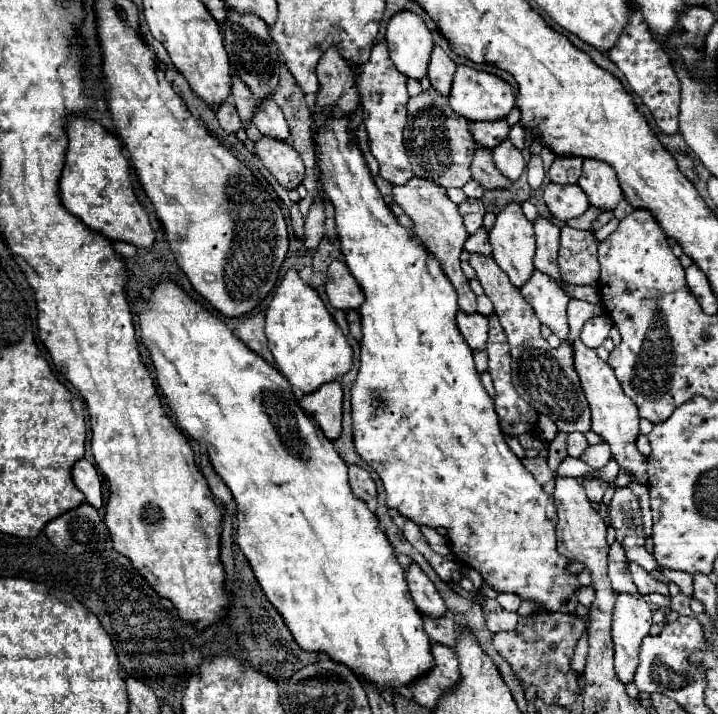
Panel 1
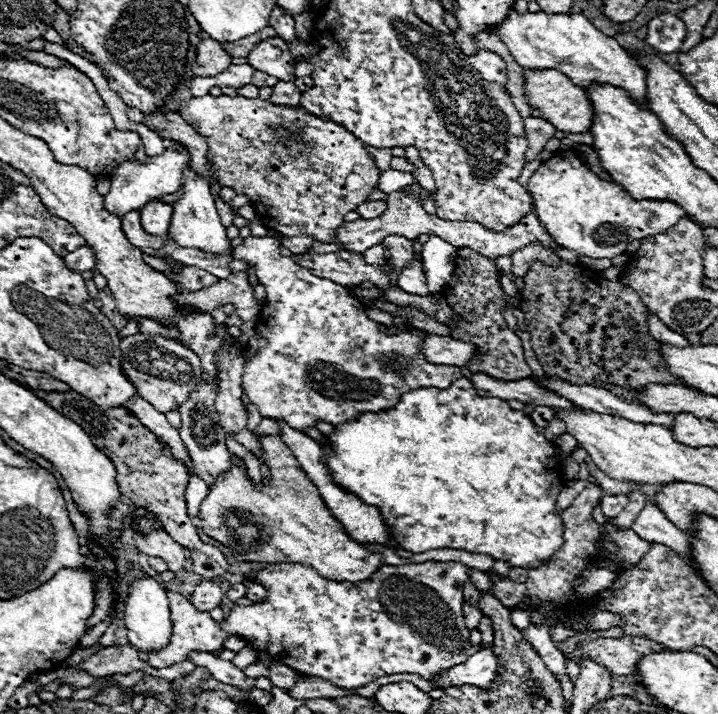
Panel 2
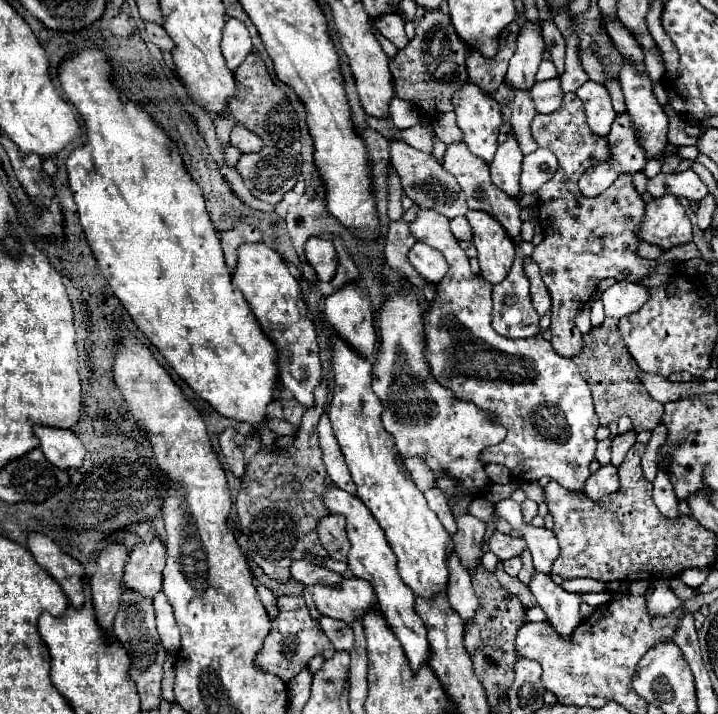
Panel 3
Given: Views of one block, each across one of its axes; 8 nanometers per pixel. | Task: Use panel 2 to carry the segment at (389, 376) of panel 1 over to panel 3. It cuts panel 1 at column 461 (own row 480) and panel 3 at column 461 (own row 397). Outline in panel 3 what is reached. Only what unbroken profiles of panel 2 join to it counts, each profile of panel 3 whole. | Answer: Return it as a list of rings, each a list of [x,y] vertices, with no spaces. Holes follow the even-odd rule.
[[[382,268],[380,278],[384,280],[386,302],[376,326],[380,332],[378,358],[374,360],[376,380],[372,388],[384,404],[382,424],[394,436],[400,456],[422,456],[436,476],[448,472],[452,478],[460,480],[466,490],[474,496],[486,494],[486,472],[478,454],[504,440],[506,430],[494,424],[484,412],[480,412],[472,402],[460,402],[450,390],[442,388],[424,358],[424,332],[422,332],[422,308],[412,294],[398,294],[392,282],[402,280],[404,274]]]

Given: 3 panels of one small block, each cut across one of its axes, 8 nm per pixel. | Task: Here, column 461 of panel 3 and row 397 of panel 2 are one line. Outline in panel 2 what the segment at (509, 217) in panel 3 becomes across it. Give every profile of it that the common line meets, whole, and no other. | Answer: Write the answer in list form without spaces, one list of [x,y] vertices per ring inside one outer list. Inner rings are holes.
[[[134,334],[122,340],[120,344],[122,352],[122,372],[126,380],[132,380],[134,388],[140,392],[140,396],[150,402],[158,412],[176,410],[186,398],[188,392],[196,388],[196,384],[202,380],[202,368],[200,358],[190,350],[184,348],[176,340],[166,340],[160,336],[146,336],[146,334]]]

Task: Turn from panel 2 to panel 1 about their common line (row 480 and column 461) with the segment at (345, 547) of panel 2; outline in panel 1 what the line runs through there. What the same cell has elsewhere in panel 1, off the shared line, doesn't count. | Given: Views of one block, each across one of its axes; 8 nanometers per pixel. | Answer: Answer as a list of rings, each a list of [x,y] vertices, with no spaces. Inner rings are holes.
[[[412,178],[406,186],[394,186],[392,190],[394,202],[410,216],[414,222],[414,236],[422,240],[428,252],[434,254],[434,258],[440,262],[442,272],[448,276],[448,280],[454,284],[458,292],[458,306],[462,312],[476,312],[476,294],[470,290],[466,276],[460,270],[460,252],[464,250],[464,242],[468,238],[468,232],[464,228],[462,216],[458,212],[458,206],[446,196],[446,188],[440,188],[438,184],[432,184],[430,180]]]

